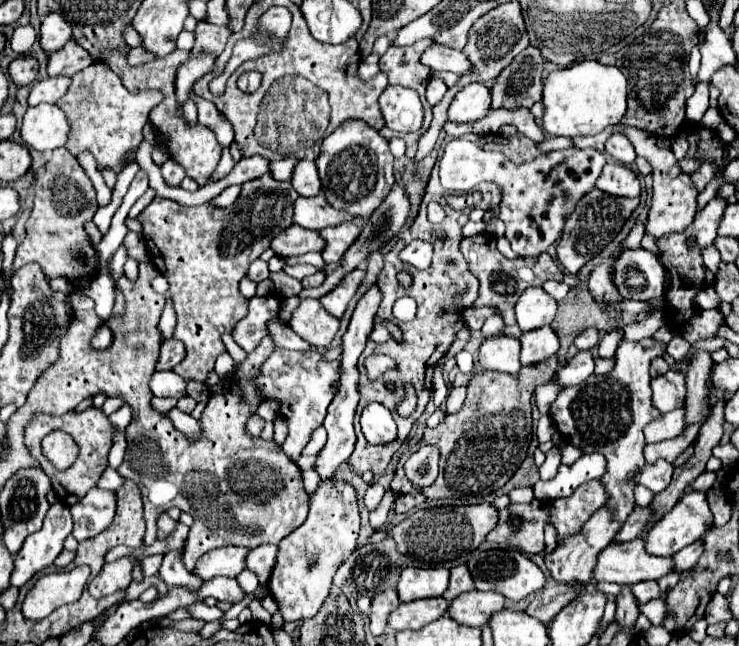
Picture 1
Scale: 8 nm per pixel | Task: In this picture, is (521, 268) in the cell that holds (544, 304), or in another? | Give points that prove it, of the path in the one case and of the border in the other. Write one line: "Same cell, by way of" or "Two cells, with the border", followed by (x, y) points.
Two cells, with the border (516, 323), (514, 309), (519, 296), (531, 286), (542, 287)

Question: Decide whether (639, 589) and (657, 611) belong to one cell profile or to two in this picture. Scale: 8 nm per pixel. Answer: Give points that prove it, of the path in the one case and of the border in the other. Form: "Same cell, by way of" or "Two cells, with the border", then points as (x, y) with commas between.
Two cells, with the border (639, 606), (646, 605), (647, 602), (655, 601), (656, 599), (662, 599)

